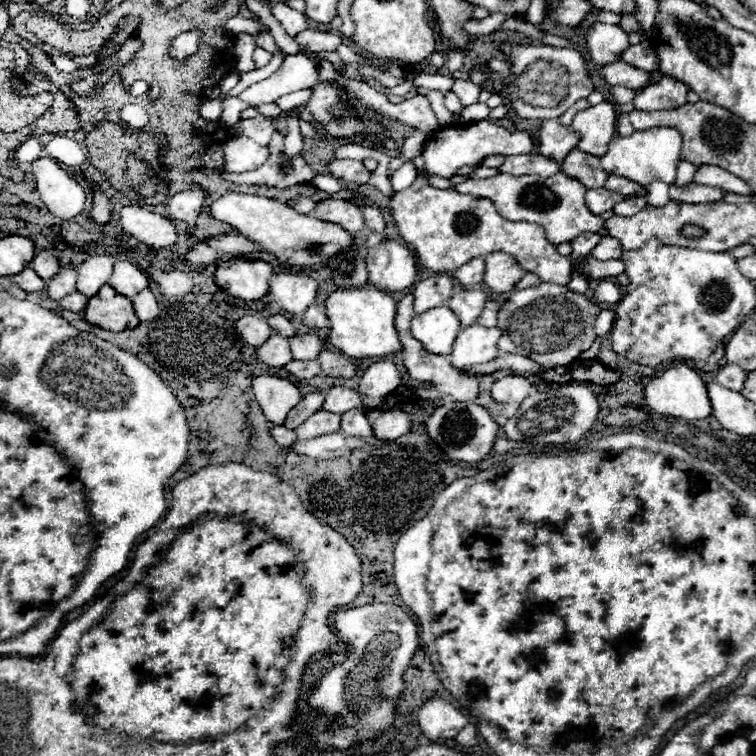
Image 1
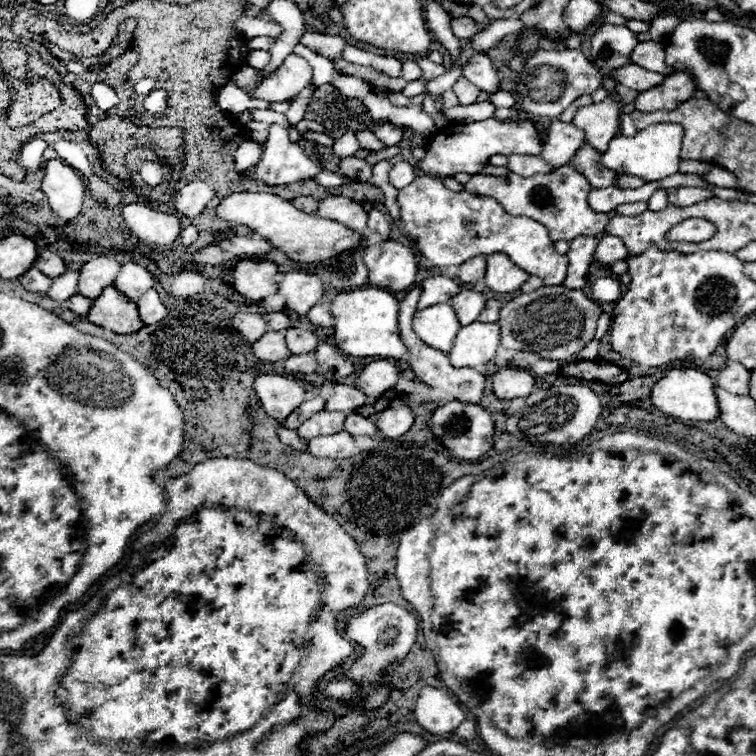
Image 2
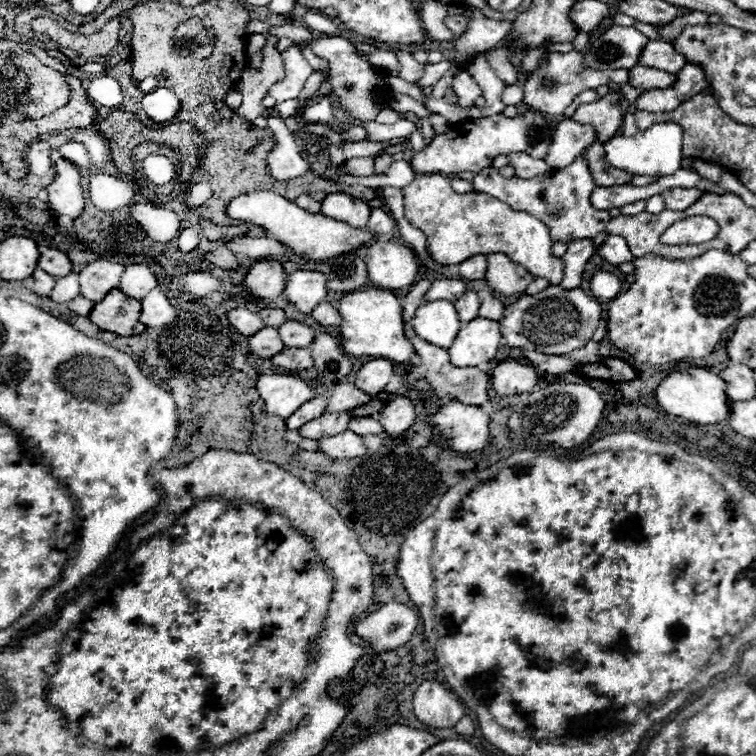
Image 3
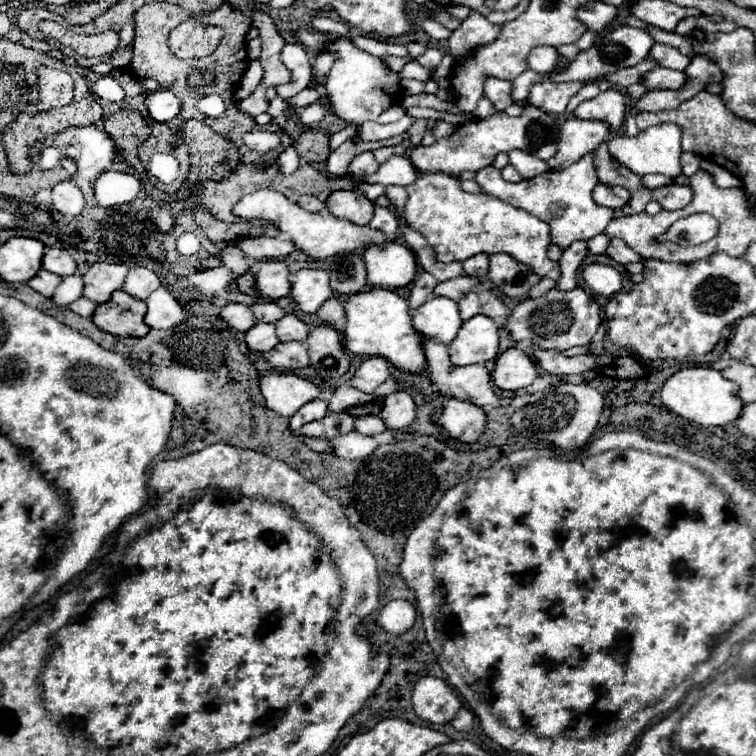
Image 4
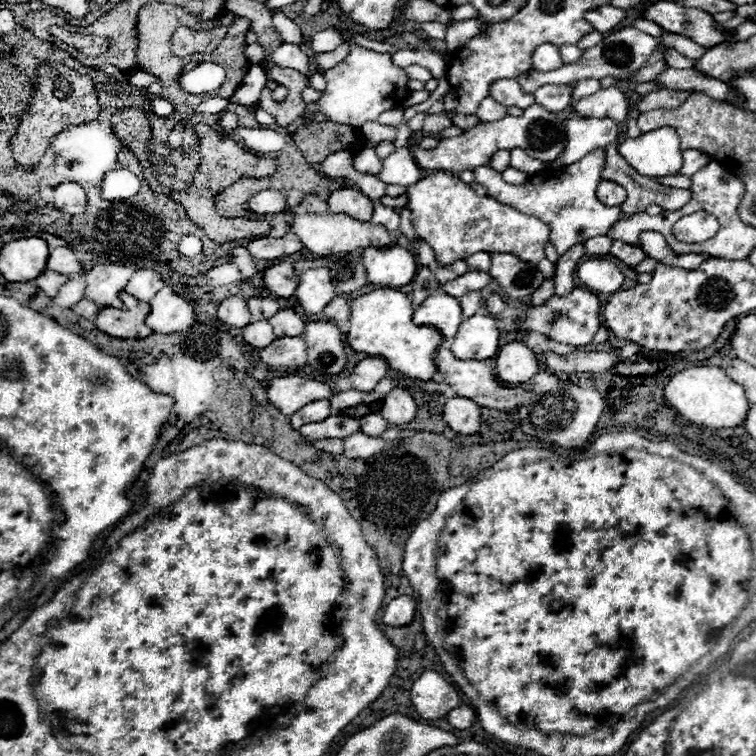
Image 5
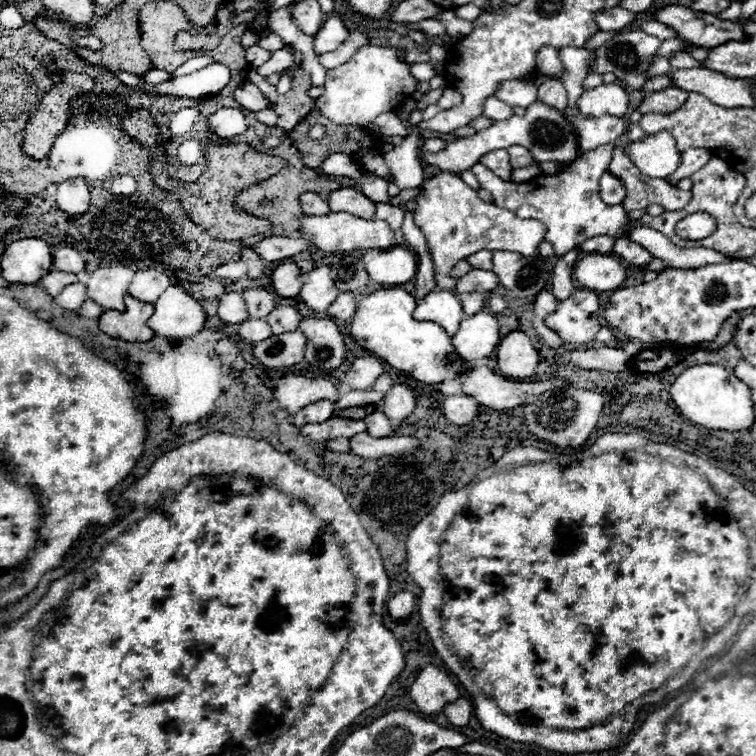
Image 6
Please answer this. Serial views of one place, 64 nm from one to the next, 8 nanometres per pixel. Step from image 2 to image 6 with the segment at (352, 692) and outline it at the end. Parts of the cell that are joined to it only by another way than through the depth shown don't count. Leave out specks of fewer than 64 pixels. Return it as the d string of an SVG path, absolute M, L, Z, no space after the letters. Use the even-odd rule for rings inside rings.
M402 590L388 600L388 612L394 620L408 618L410 612L414 610L414 606L416 606L416 594L408 592L408 590Z

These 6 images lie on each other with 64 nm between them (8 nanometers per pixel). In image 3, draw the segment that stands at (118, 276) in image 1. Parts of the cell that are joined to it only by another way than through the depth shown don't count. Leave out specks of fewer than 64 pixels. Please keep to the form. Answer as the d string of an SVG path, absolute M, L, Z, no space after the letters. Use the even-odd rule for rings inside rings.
M130 264L130 266L126 266L126 272L122 276L118 290L126 292L126 296L134 296L134 298L142 300L146 296L146 292L154 290L156 286L158 286L158 280L148 266Z

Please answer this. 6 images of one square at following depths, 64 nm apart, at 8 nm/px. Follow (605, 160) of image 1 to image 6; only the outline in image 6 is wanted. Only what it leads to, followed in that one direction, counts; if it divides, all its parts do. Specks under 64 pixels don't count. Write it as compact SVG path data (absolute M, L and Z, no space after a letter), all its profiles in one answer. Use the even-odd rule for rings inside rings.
M666 131L648 135L642 142L632 142L624 152L638 166L638 170L650 178L664 178L678 168L676 142ZM666 158L672 160L668 162Z

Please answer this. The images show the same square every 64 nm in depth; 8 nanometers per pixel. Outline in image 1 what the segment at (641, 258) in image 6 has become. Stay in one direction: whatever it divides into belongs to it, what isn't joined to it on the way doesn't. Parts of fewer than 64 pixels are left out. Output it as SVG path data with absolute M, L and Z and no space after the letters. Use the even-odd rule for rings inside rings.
M602 236L598 248L594 248L592 258L604 262L604 260L616 260L622 256L622 246L618 240L614 240L612 236Z

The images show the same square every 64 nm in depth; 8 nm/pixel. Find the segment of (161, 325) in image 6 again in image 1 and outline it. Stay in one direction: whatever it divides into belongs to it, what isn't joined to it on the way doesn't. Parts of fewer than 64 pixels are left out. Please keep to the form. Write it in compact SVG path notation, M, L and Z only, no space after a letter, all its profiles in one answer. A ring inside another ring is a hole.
M146 288L138 296L134 296L132 302L134 302L134 312L138 312L138 318L142 322L152 322L152 320L158 318L160 308L158 308L156 296L154 296L154 292L150 288Z

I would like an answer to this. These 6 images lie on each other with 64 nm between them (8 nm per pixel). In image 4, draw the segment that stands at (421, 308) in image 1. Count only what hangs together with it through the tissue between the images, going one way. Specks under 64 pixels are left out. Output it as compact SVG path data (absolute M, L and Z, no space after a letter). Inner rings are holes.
M458 276L452 280L440 282L438 288L434 288L434 294L448 296L458 302L466 292L472 292L480 282L482 282L482 278L478 278L478 276Z

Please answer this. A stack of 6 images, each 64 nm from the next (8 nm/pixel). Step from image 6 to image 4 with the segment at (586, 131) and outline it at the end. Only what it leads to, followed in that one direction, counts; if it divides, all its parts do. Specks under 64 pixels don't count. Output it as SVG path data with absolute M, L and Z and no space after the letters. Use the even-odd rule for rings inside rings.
M566 120L560 126L560 150L550 158L550 168L566 168L578 162L582 156L594 152L600 144L612 138L610 124L598 120Z

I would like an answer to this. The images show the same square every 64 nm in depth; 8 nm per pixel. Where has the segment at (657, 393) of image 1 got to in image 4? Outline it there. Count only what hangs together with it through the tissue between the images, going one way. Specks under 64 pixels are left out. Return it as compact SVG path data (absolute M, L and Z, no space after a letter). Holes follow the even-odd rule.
M686 368L676 372L674 376L670 376L662 390L660 390L660 398L662 404L676 412L678 416L692 420L696 424L702 426L732 426L738 416L740 410L744 408L744 402L736 396L738 386L730 380L726 380L720 370L712 370L712 368Z

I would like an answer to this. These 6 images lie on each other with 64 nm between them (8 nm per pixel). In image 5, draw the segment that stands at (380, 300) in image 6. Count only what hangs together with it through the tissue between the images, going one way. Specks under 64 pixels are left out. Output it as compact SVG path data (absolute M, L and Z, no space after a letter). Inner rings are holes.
M378 288L370 294L364 294L352 300L352 316L348 328L348 344L356 352L366 352L370 356L380 356L388 362L390 368L404 372L406 376L432 380L438 374L438 366L434 362L434 352L444 344L444 336L434 330L434 326L416 326L412 322L414 306L408 294L400 290Z

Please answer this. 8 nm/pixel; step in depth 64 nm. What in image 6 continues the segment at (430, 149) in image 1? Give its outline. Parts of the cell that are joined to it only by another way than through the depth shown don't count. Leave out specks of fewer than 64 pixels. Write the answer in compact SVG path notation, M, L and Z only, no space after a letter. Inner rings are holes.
M536 100L526 108L524 116L512 116L508 120L498 120L490 128L480 130L478 134L474 134L470 138L460 138L456 142L448 142L446 148L436 154L424 152L424 160L432 166L438 166L444 172L460 174L464 170L470 170L476 162L480 162L480 158L484 154L488 154L492 150L506 150L514 144L528 148L530 154L534 156L534 160L538 160L538 162L574 162L576 158L582 156L578 152L578 136L574 132L574 126L570 124L570 120L560 116L560 112L556 108L550 108L548 104L542 104L540 100Z

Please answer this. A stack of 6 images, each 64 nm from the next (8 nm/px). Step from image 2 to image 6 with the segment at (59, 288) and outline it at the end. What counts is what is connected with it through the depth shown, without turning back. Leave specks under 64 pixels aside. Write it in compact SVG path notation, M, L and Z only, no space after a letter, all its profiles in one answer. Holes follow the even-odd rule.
M82 282L66 286L56 296L56 304L62 306L62 308L66 308L66 310L72 310L72 312L76 312L86 300L88 300L88 296L86 296L86 284L82 284Z

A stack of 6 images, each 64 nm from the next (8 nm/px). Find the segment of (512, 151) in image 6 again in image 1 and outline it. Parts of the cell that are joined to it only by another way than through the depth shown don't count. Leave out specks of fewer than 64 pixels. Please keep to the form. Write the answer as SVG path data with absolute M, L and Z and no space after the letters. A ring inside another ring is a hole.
M518 154L508 156L500 166L500 172L510 172L515 176L538 174L548 177L559 172L559 164L541 154Z

